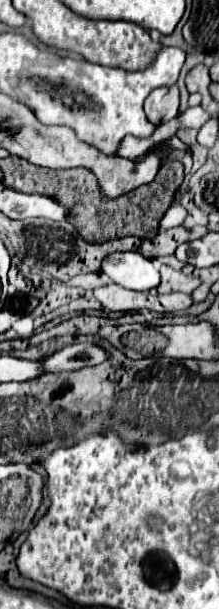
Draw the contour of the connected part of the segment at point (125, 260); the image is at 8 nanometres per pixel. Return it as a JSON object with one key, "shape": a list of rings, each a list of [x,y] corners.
{"shape":[[[137,251],[113,253],[113,255],[105,257],[101,271],[107,273],[117,285],[121,285],[125,289],[149,291],[161,283],[159,271],[153,267],[153,263],[149,259],[145,259]]]}

